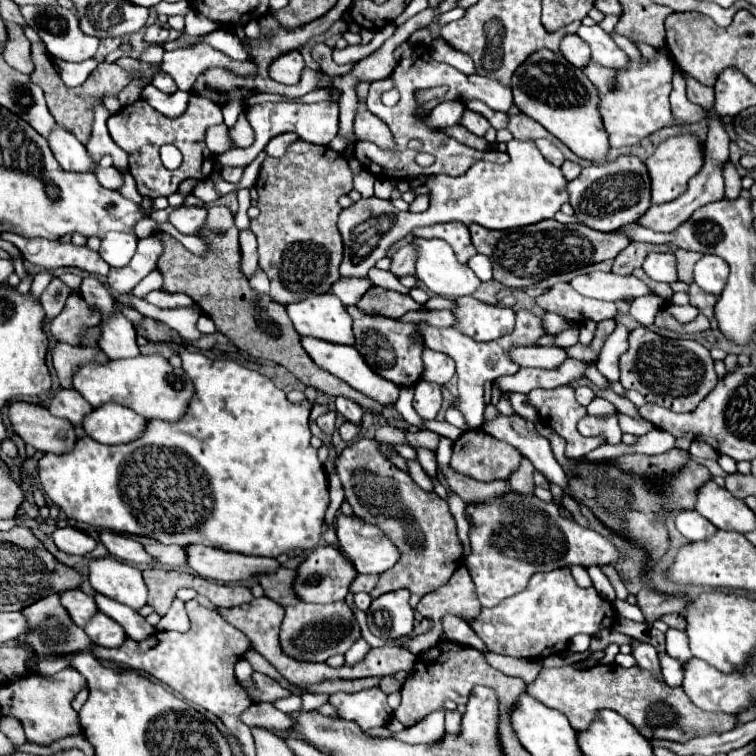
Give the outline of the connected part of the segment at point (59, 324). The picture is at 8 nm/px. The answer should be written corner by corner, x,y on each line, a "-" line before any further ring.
71,294
57,318
51,322
51,334
57,342
67,342
77,346
79,334
83,326
99,324
99,316
89,310
89,306
81,300
81,296

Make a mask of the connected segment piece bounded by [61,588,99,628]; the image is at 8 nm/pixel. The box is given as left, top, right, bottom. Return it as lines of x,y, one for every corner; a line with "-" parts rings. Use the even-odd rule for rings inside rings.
79,588
77,590
67,590
61,594
63,606
69,610
73,622
81,628
87,626
87,622
99,612
95,606
95,600
87,594
83,594

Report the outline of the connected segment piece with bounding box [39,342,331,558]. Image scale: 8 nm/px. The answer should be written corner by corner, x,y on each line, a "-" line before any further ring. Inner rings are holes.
167,342
167,346
177,352
183,360
183,370
189,374
189,378
195,384
197,394
193,396
193,402
189,404
187,416
181,422
169,424
161,420
149,420
145,436
141,436
135,442
123,444
123,446
107,446
101,444
89,436
83,436
77,440
77,446
69,454
43,454
39,460
39,480
45,490
45,494
53,500
57,508
65,512
69,520
85,522
101,530
111,530
119,534
135,534
135,536
149,536
155,538
161,544
177,544
177,546
193,546
193,544
203,544
219,550
229,550
229,552
239,552
239,554
249,554
249,556
271,556
277,558
285,552
291,550
313,550
321,538
321,526
325,520
325,512
329,508
329,480
327,480
327,470
317,458
317,448
309,444
311,432
309,432
309,412
311,412
311,402
303,404
291,404
285,396
283,390
279,390
269,378
261,376
255,370
249,370
233,360
209,360
203,354
187,350
183,344

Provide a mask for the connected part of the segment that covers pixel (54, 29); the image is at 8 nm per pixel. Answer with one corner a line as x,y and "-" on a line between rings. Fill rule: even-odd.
23,6
21,12
53,56
67,62
83,62
95,56
99,38
83,34
71,10
63,6
57,6
53,10
41,6

